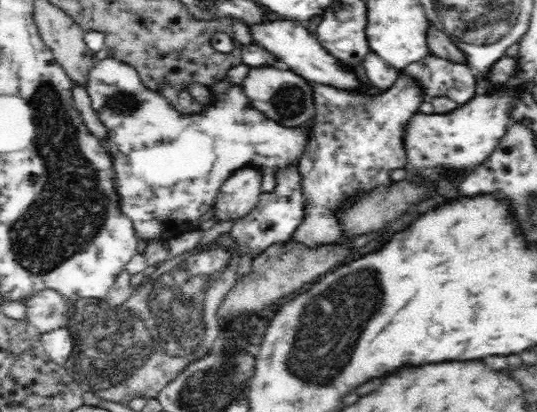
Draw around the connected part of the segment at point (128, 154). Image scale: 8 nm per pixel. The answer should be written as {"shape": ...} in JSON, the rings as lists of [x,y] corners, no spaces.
{"shape":[[[107,57],[97,62],[88,73],[85,88],[91,98],[92,108],[106,127],[108,138],[101,142],[116,169],[116,189],[120,193],[121,208],[133,221],[135,235],[142,240],[163,240],[176,236],[185,230],[200,228],[200,218],[210,210],[222,184],[239,168],[250,166],[257,170],[280,172],[296,164],[304,154],[310,140],[312,128],[305,126],[284,126],[266,118],[254,110],[247,96],[242,96],[240,85],[226,81],[215,82],[209,92],[216,100],[200,114],[182,114],[159,92],[148,88],[137,71],[128,64]]]}

